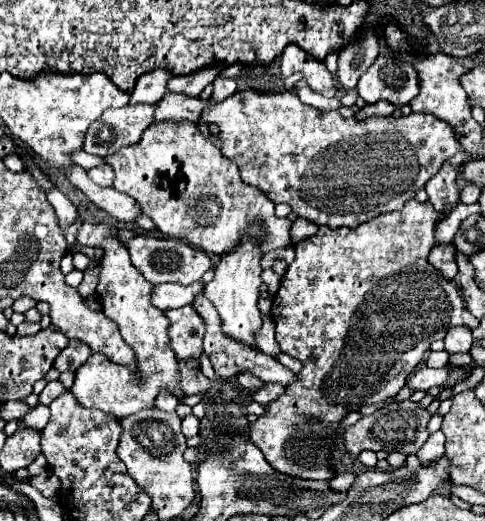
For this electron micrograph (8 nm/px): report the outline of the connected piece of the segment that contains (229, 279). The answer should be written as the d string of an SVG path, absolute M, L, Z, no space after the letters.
M249 226L247 236L243 240L243 244L221 256L217 268L215 268L215 278L205 284L205 296L211 300L211 304L217 308L217 314L221 318L221 332L225 332L225 336L233 336L233 340L241 340L243 344L249 344L253 348L257 348L255 344L255 334L259 332L263 318L261 312L257 308L257 300L259 300L259 286L261 286L261 266L259 266L259 246L257 246L257 238L261 236L261 226Z

